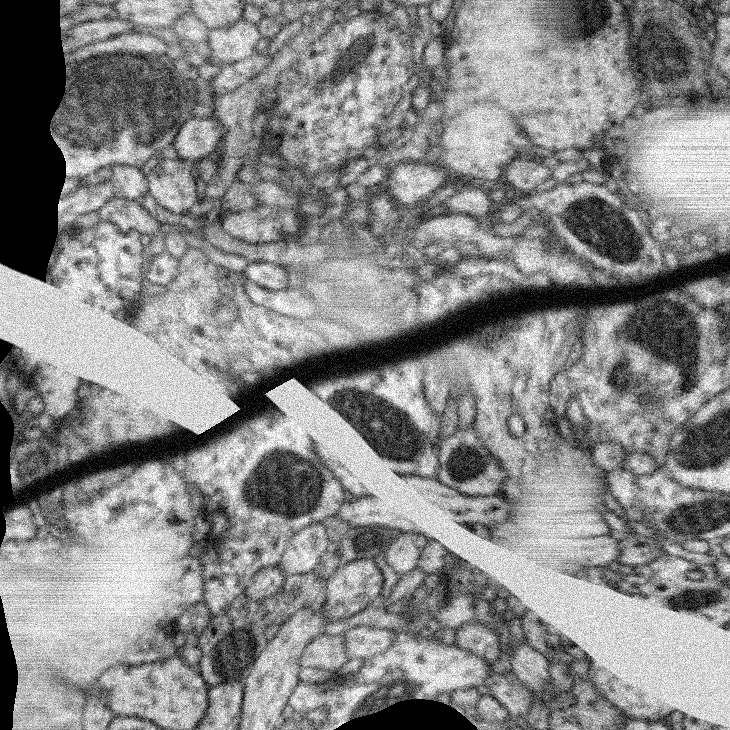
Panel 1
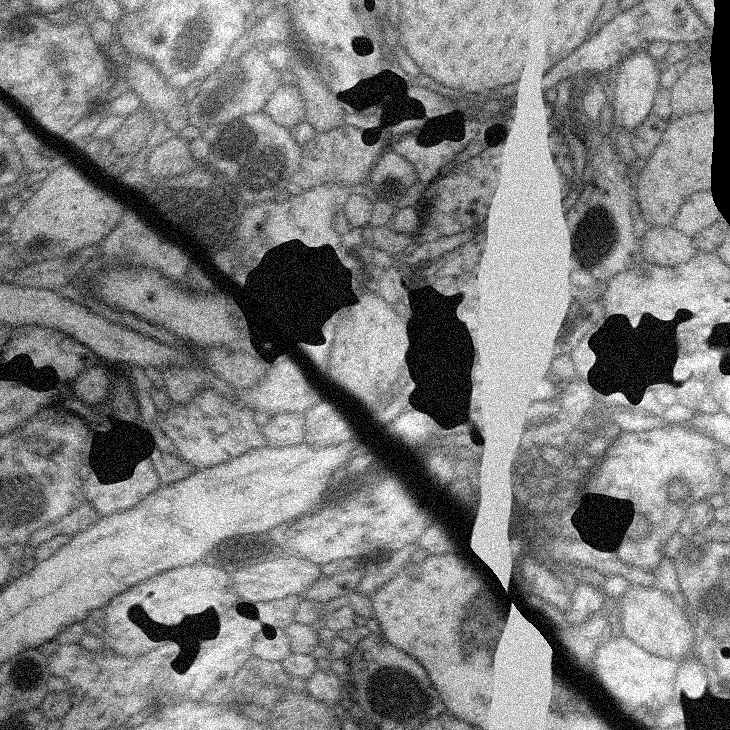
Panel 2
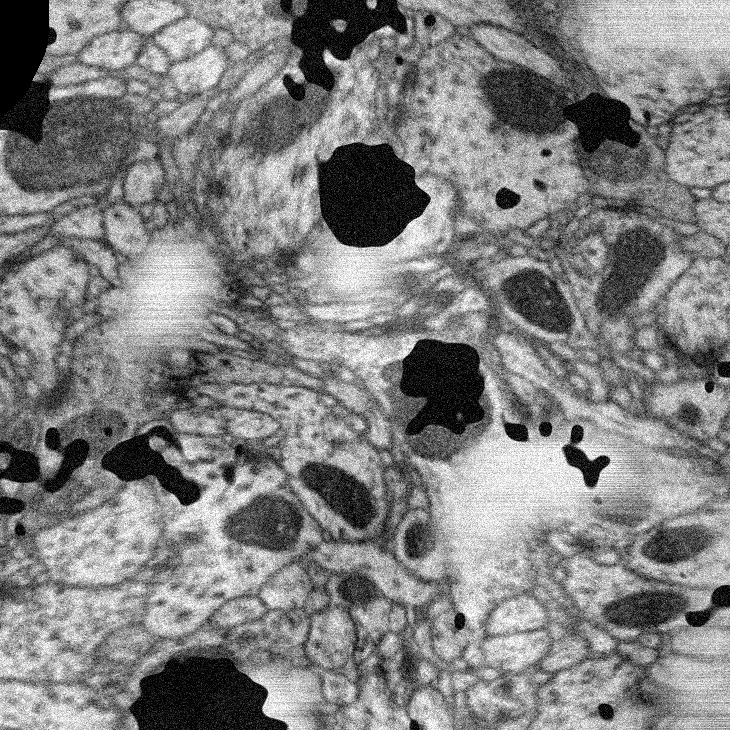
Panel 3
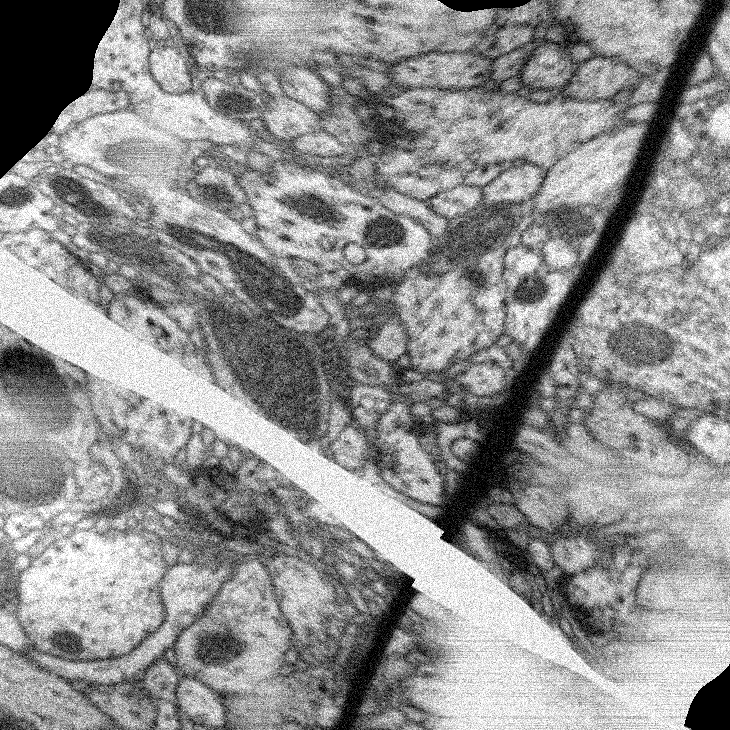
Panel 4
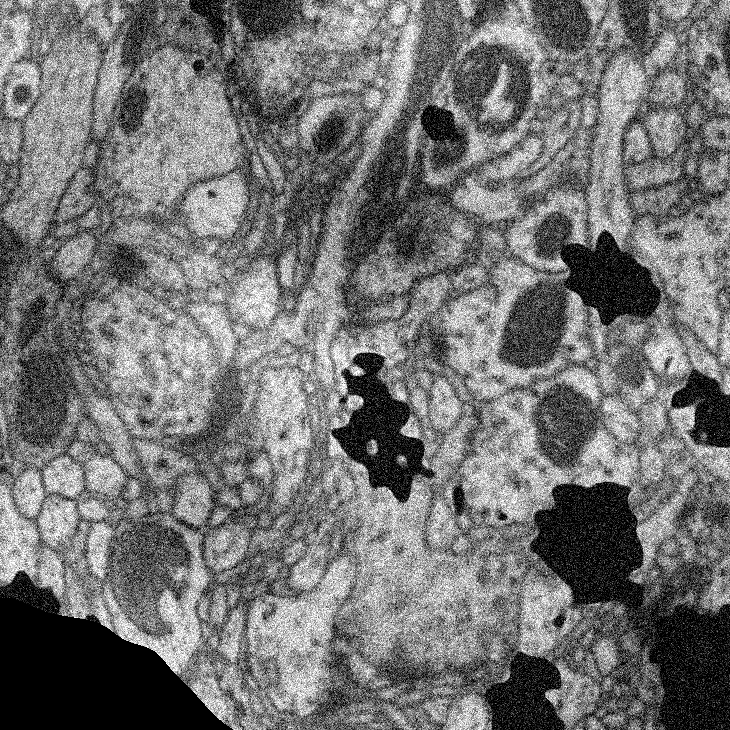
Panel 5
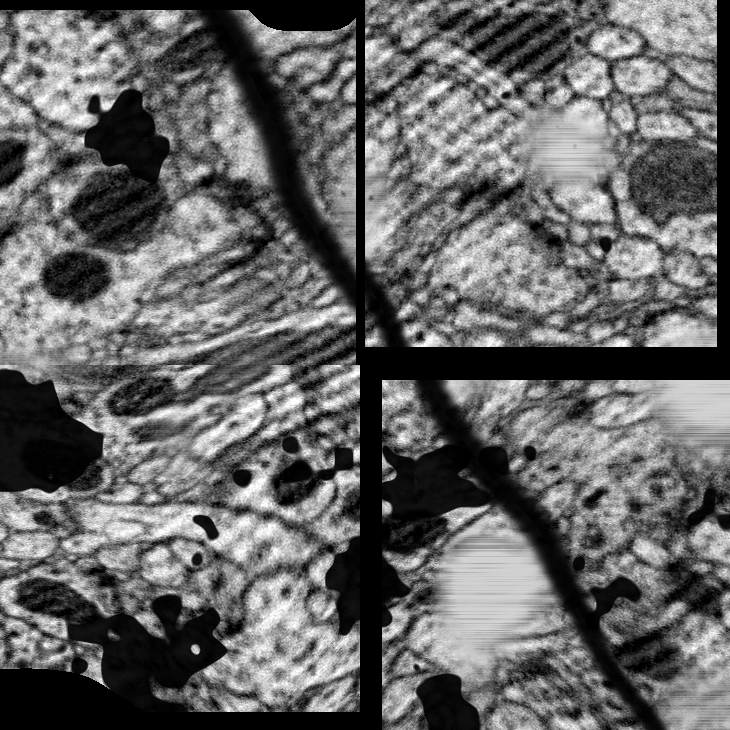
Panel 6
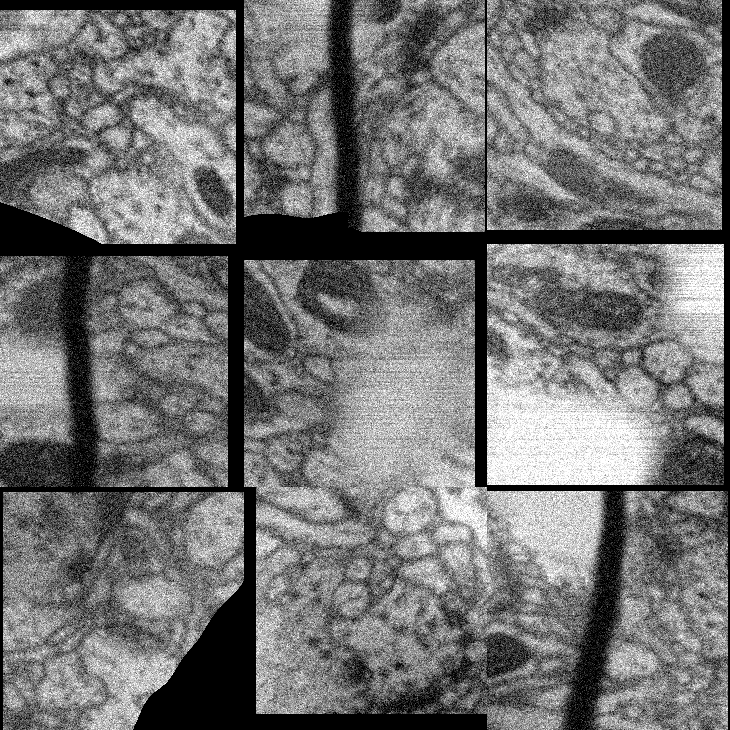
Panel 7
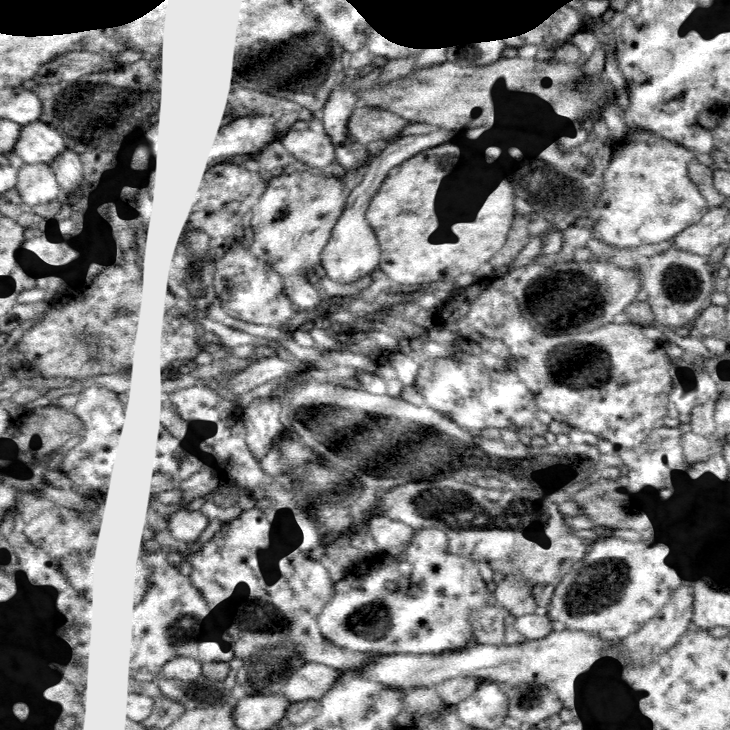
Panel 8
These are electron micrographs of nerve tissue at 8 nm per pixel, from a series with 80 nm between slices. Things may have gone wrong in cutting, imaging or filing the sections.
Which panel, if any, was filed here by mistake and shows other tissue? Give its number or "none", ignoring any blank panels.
2

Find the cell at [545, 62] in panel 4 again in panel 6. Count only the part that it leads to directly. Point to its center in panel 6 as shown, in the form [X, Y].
[332, 700]

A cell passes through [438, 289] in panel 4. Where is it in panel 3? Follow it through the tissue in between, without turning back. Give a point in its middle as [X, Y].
[344, 488]

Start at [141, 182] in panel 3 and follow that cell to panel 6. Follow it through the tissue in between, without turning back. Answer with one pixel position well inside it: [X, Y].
[581, 199]

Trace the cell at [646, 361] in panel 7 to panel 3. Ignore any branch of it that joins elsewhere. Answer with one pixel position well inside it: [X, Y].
[184, 39]

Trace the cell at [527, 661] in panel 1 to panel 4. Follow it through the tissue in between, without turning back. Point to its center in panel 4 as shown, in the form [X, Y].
[444, 135]

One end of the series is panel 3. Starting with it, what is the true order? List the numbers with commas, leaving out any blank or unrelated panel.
3, 1, 7, 5, 6, 8, 4

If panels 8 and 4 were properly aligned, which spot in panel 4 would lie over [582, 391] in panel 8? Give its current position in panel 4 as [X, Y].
[37, 357]

